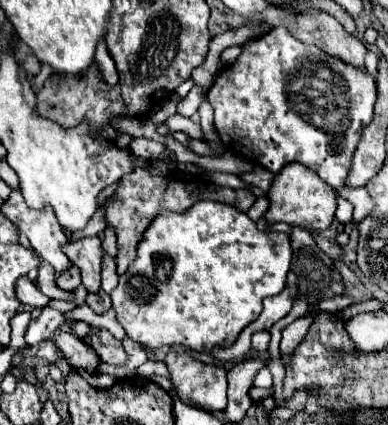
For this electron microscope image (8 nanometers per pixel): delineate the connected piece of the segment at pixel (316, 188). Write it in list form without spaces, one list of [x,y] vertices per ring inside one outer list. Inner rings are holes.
[[[290,163],[286,165],[276,177],[268,193],[270,199],[270,209],[266,211],[266,221],[268,223],[296,223],[308,231],[324,231],[332,225],[334,221],[334,211],[336,211],[336,193],[324,179],[316,175],[316,171],[308,169],[306,165],[300,163]]]

